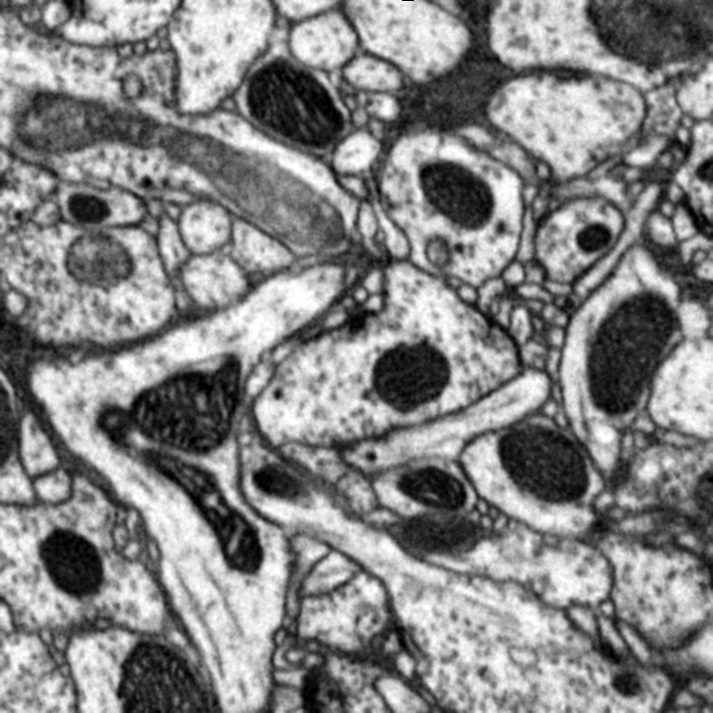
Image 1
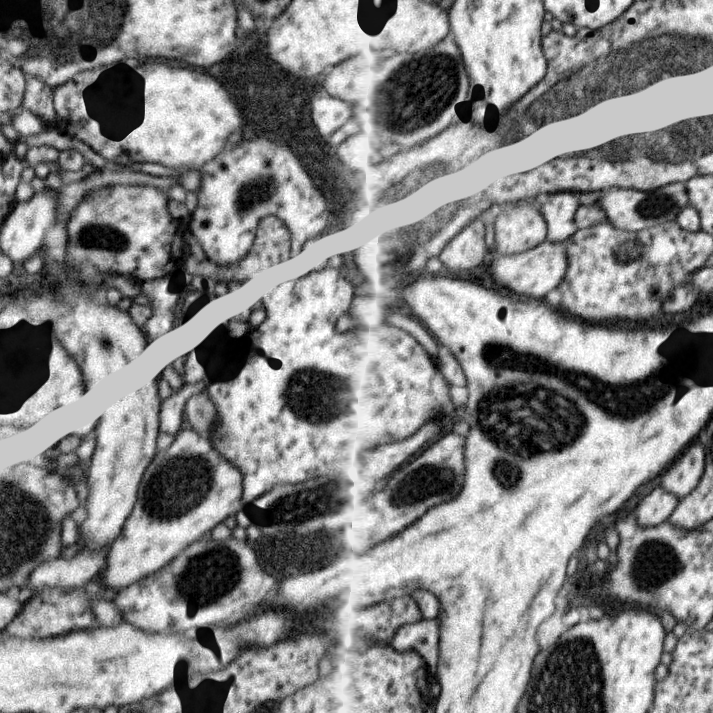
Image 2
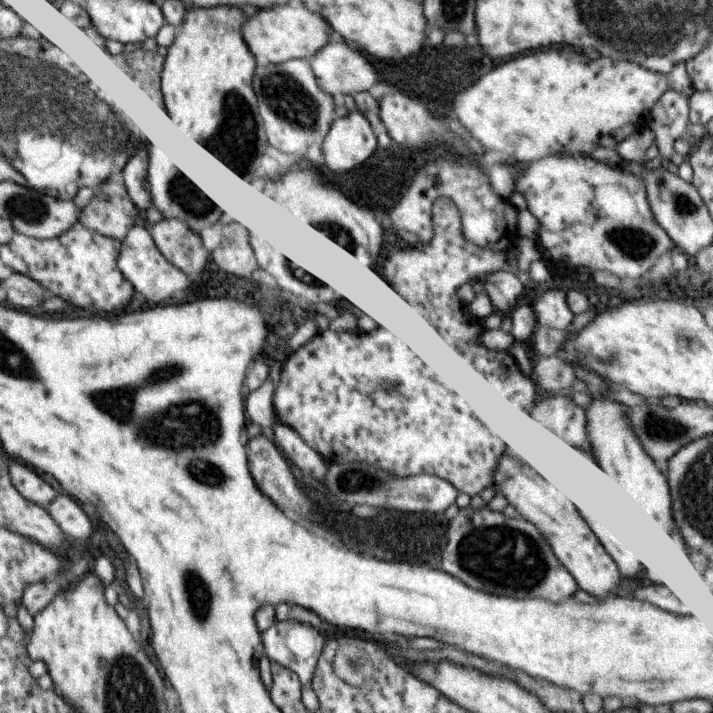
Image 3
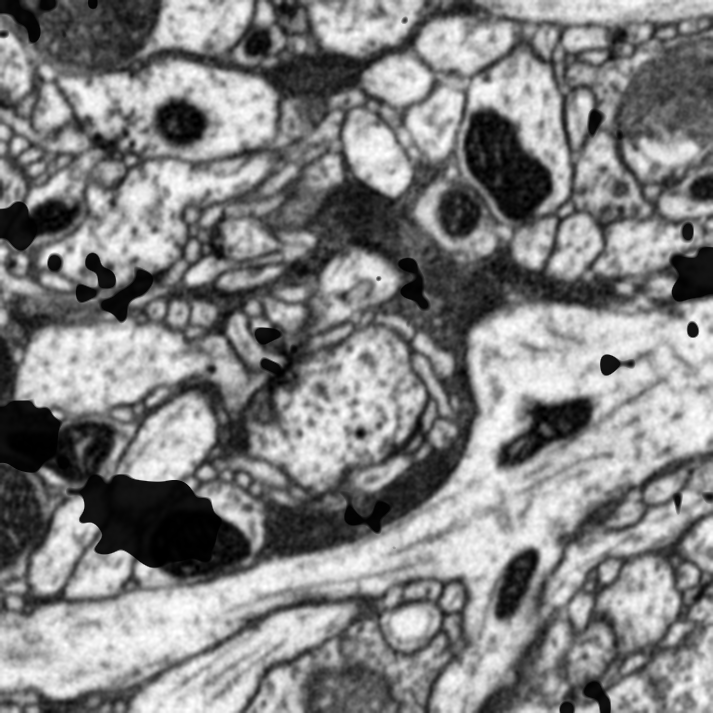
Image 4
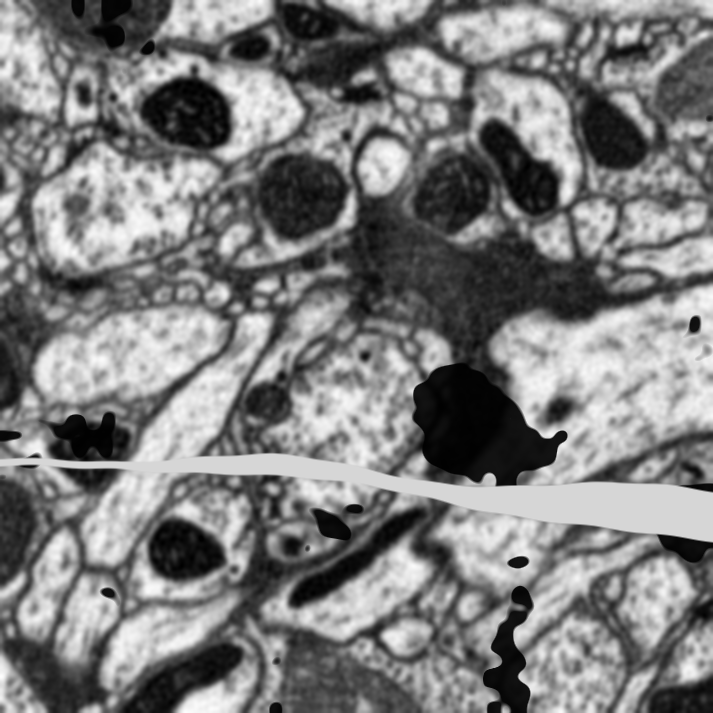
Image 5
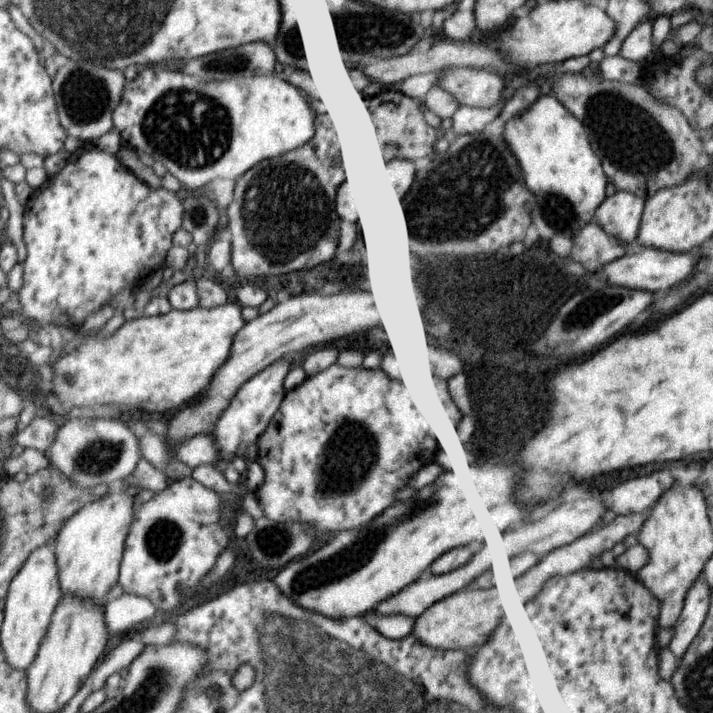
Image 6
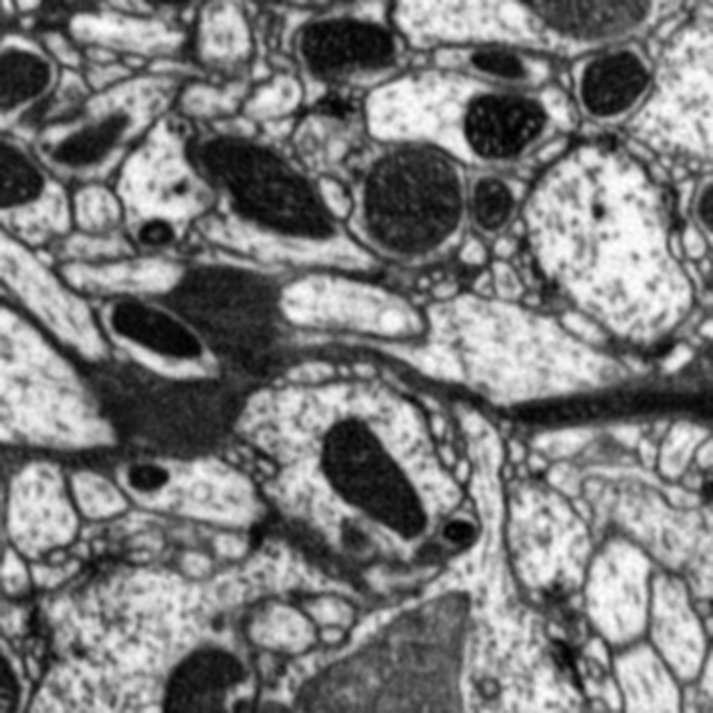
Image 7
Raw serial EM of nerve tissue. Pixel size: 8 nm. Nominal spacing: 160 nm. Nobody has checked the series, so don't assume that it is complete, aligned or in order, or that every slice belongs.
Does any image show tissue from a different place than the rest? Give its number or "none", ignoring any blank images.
none

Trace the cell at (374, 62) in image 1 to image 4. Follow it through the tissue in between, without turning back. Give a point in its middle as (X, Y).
(401, 79)

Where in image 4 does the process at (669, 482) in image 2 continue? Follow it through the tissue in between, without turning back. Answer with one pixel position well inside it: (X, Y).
(663, 488)

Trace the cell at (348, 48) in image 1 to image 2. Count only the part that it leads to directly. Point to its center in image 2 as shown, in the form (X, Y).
(404, 25)

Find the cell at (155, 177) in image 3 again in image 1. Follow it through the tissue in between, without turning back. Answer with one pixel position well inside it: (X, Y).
(224, 21)

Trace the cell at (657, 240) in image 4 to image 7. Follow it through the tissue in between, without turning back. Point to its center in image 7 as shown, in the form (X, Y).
(19, 194)

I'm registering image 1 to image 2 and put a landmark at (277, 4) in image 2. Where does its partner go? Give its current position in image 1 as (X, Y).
(432, 0)

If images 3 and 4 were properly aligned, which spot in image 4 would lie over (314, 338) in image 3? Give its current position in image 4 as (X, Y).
(388, 327)

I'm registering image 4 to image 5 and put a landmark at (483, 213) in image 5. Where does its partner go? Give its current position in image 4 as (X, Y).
(483, 226)

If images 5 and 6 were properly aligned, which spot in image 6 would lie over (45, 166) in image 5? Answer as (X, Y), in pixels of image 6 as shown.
(34, 187)

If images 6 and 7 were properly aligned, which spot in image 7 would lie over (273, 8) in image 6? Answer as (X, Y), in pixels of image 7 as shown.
(425, 3)

